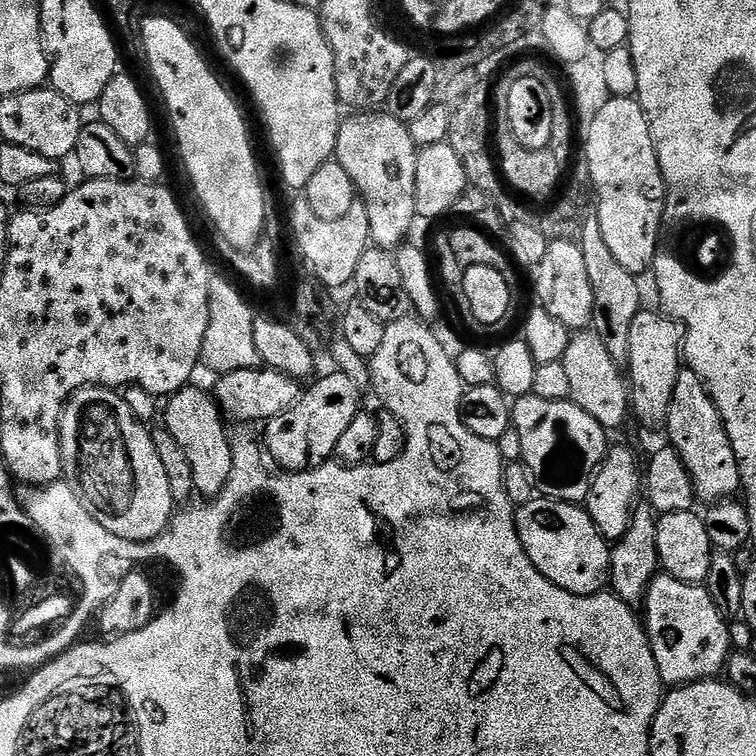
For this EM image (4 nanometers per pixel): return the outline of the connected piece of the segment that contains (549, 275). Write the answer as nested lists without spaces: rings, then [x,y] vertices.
[[[552,240],[542,262],[534,268],[536,274],[536,296],[539,307],[550,310],[562,326],[573,330],[584,330],[592,324],[594,314],[594,286],[586,271],[586,261],[575,240]]]

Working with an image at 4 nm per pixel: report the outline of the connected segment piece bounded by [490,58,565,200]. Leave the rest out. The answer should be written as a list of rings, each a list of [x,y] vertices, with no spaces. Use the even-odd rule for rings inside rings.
[[[520,58],[517,60],[520,60],[516,64],[517,69],[512,68],[508,73],[505,71],[495,81],[490,93],[490,116],[494,121],[494,152],[498,157],[498,168],[507,187],[511,191],[513,188],[514,191],[521,192],[524,196],[533,196],[534,199],[540,200],[543,196],[550,195],[556,187],[559,189],[565,179],[564,160],[560,154],[561,137],[559,135],[552,136],[548,145],[538,150],[524,148],[522,142],[518,142],[518,138],[514,138],[514,130],[510,126],[510,114],[506,114],[506,98],[510,94],[510,86],[514,86],[514,82],[518,82],[521,74],[529,71],[528,64],[524,61],[527,59]],[[560,179],[562,179],[561,184]]]

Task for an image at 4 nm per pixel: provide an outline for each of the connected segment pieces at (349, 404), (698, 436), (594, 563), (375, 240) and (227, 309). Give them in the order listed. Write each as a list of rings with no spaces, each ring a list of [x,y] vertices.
[[[337,370],[330,372],[329,376],[322,377],[317,384],[309,383],[303,389],[300,400],[290,406],[290,410],[278,414],[278,418],[263,425],[263,447],[267,455],[285,472],[305,472],[315,465],[329,463],[336,455],[342,433],[362,411],[362,391],[354,384],[354,379]]]
[[[687,366],[681,367],[678,382],[674,382],[674,398],[670,398],[666,435],[667,443],[682,458],[701,501],[732,498],[741,491],[740,467],[734,446],[730,446],[730,434],[726,434],[722,414],[718,414],[718,406],[706,390],[702,378],[698,378],[698,374]]]
[[[537,498],[515,509],[516,529],[522,550],[534,566],[554,586],[570,590],[575,596],[605,591],[610,580],[612,553],[609,541],[594,526],[587,507],[561,500]]]
[[[360,110],[343,121],[340,125],[338,142],[334,153],[335,160],[350,174],[356,184],[359,199],[366,206],[366,214],[370,214],[371,243],[377,248],[395,250],[409,239],[408,231],[412,223],[418,220],[416,214],[416,154],[414,138],[410,138],[407,123],[388,115],[384,110]]]
[[[220,274],[213,275],[210,282],[210,326],[206,326],[206,342],[202,342],[200,364],[215,374],[250,370],[261,367],[258,346],[254,344],[256,316],[244,296]]]

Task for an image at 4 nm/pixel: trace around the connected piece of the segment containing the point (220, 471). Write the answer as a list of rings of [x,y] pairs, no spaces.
[[[189,386],[167,397],[162,408],[162,420],[168,427],[174,443],[180,447],[184,460],[188,463],[188,472],[192,475],[192,484],[201,492],[201,497],[214,498],[230,482],[234,466],[232,440],[228,428],[220,421],[222,409],[211,391],[203,392],[200,388]]]

